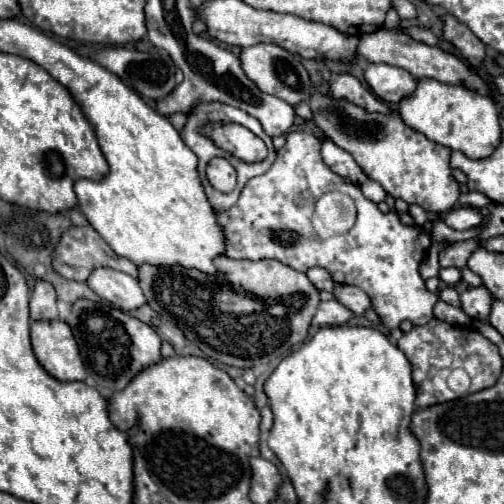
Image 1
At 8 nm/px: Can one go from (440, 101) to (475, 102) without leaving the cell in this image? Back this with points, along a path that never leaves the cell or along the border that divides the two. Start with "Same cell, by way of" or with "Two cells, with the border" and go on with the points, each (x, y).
Same cell, by way of (458, 99)

